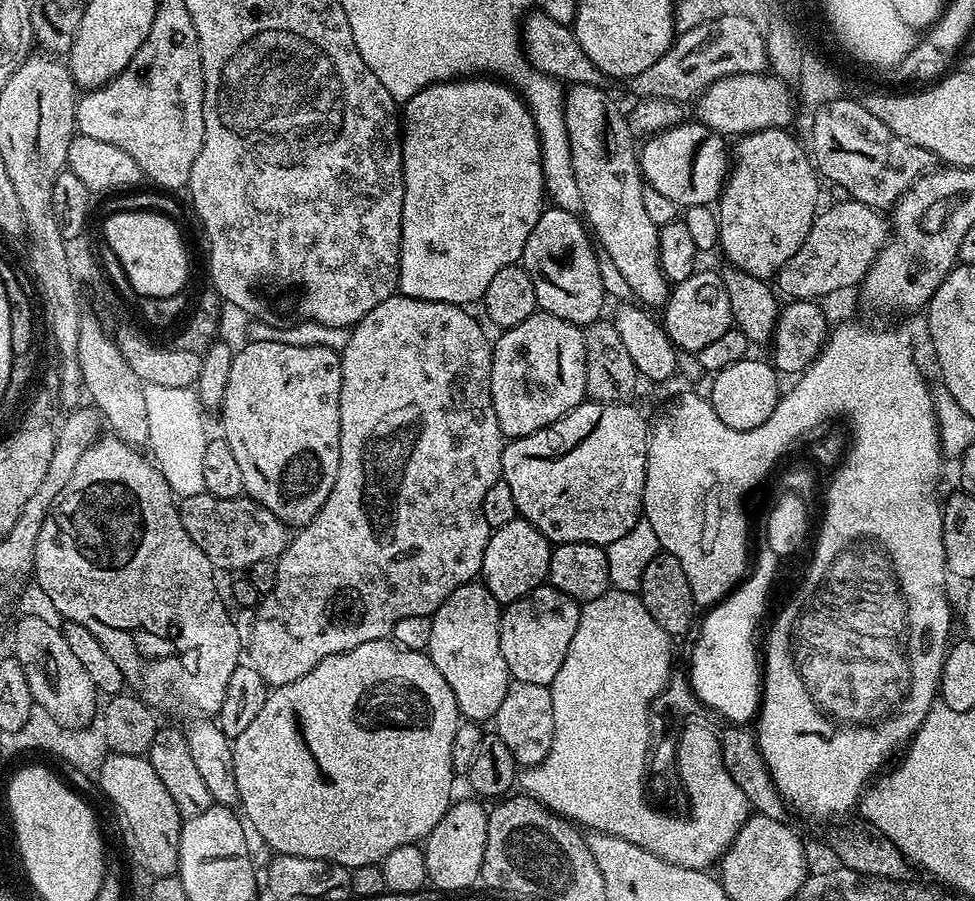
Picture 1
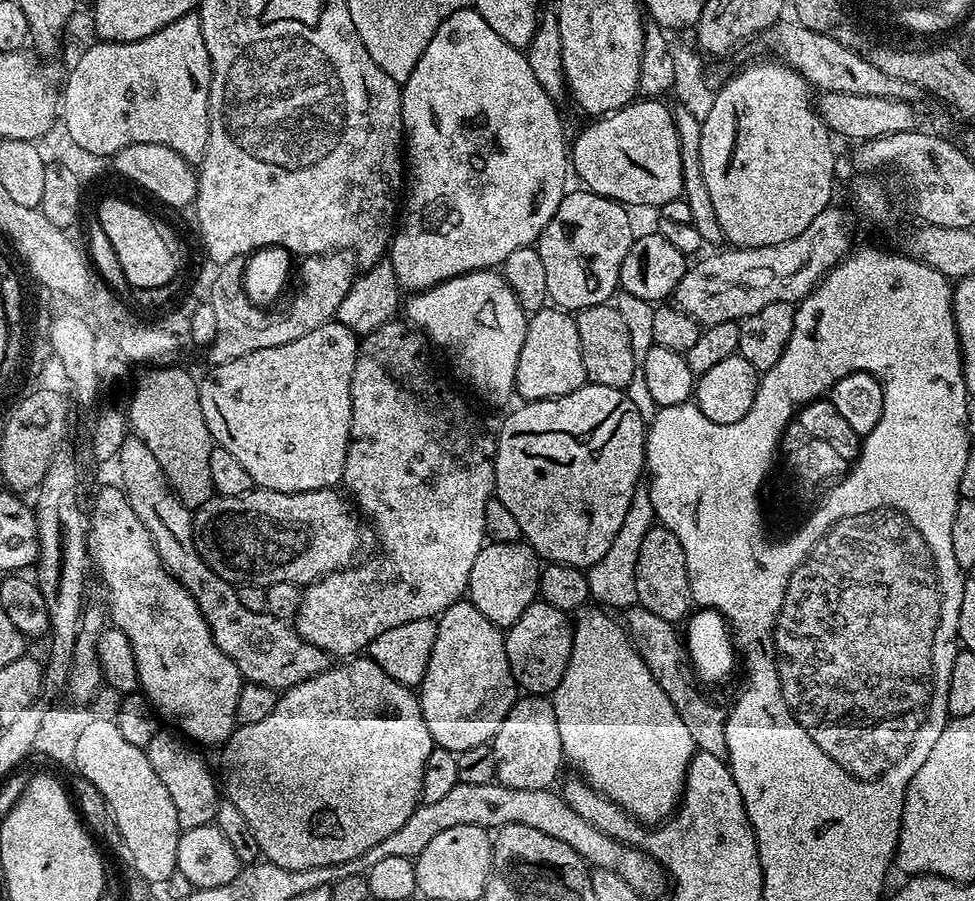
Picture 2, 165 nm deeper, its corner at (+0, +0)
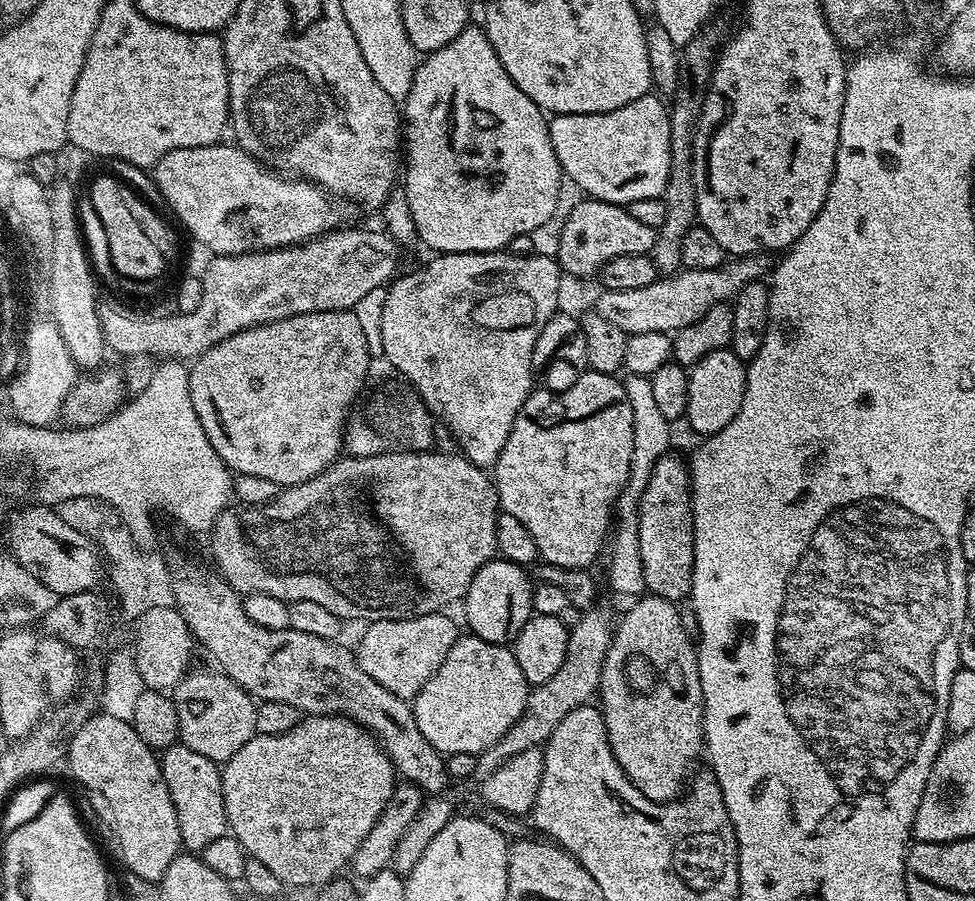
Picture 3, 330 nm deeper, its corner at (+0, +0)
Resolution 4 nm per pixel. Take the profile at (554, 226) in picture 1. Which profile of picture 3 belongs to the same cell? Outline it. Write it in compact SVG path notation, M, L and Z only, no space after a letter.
M591 198L581 199L581 204L576 204L568 212L564 225L560 228L560 245L554 251L555 259L565 273L576 276L592 278L599 273L610 258L622 254L648 254L651 253L654 242L658 239L657 229L630 218L627 207Z

